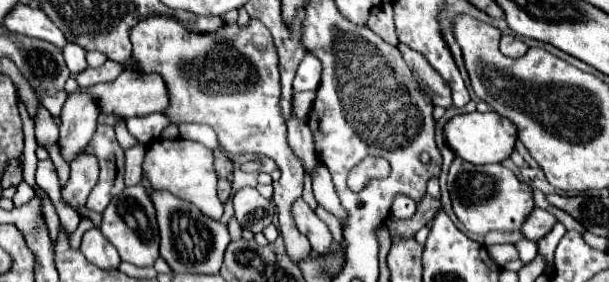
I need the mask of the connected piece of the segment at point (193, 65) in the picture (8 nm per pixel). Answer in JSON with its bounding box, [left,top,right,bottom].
[129,16,311,264]

